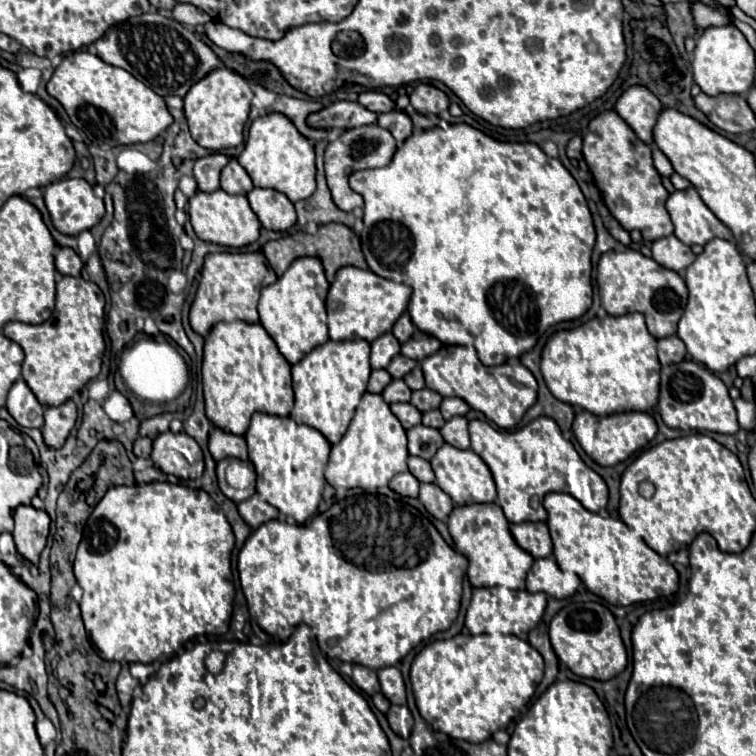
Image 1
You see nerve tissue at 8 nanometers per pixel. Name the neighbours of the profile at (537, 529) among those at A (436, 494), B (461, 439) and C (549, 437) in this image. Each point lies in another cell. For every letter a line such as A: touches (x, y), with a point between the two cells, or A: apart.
A: apart
B: apart
C: touches (526, 521)

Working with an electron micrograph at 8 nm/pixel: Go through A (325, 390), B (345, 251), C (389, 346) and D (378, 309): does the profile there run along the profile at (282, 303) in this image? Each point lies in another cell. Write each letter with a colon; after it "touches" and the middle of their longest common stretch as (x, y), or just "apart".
A: touches (309, 352)
B: touches (310, 256)
C: apart
D: touches (326, 311)

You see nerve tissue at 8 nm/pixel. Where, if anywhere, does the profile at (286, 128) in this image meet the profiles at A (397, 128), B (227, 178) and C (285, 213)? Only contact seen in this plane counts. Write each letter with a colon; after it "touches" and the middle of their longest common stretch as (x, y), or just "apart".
A: apart
B: touches (246, 172)
C: touches (276, 191)

